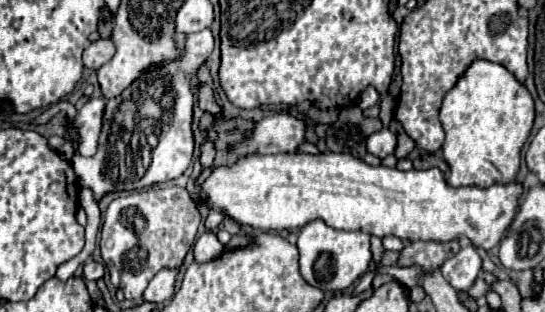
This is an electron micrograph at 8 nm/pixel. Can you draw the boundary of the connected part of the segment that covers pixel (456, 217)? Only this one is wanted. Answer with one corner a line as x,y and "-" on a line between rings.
279,153
279,155
247,155
237,159
229,167
213,169
211,177
203,183
205,203
211,209
223,209
231,219
251,225
263,231
281,231
281,229
301,229
309,221
321,219
333,229
345,231
365,231
369,235
387,237
395,235
401,241
461,241
467,237
479,249
493,249
505,235
511,225
519,201
525,193
521,183
495,183
487,189
481,187
451,187
445,181
445,175
433,167
427,171
399,171
385,165
371,167
363,159
357,159
349,153

